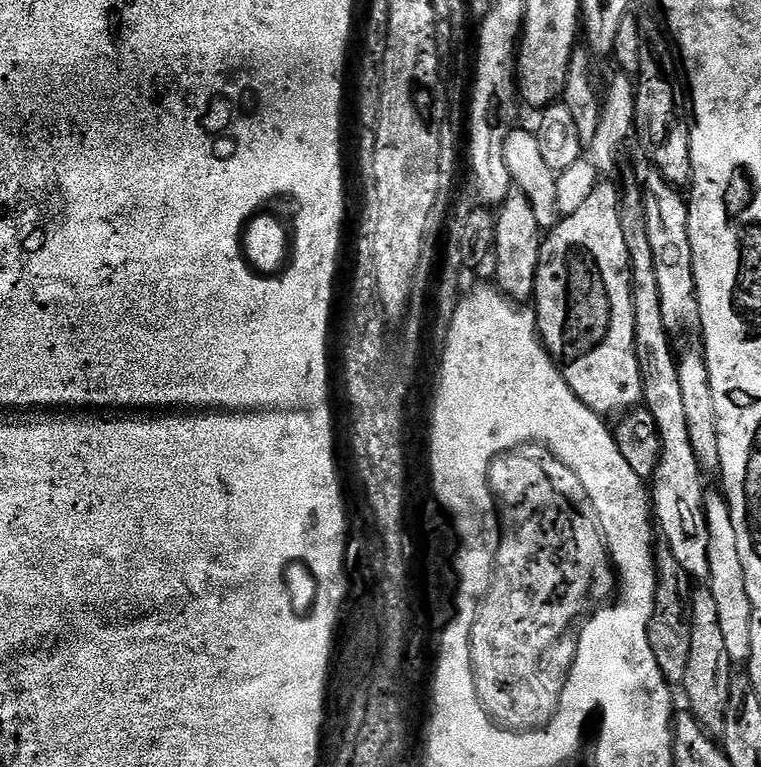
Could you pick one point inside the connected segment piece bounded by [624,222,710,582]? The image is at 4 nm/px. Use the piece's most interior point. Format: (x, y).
(678, 497)

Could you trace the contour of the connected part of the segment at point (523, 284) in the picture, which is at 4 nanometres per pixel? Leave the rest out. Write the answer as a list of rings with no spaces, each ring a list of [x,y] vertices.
[[[514,190],[504,199],[504,203],[499,205],[495,221],[495,287],[499,288],[511,300],[531,301],[536,295],[536,275],[538,274],[540,245],[542,243],[542,229],[534,216],[534,209],[521,191]]]

